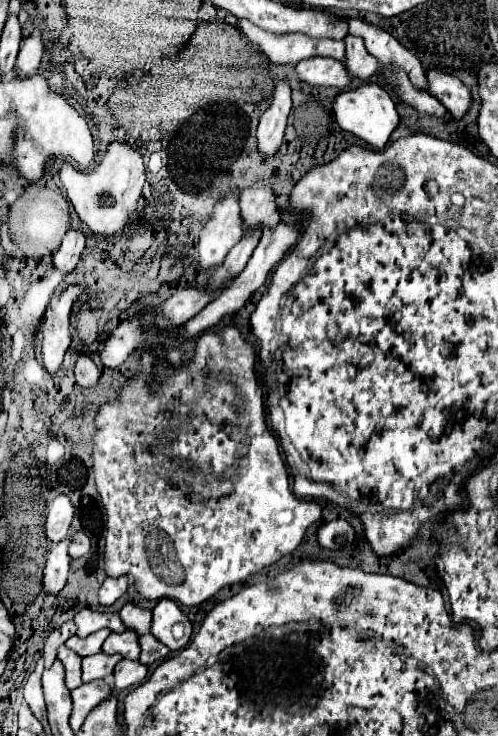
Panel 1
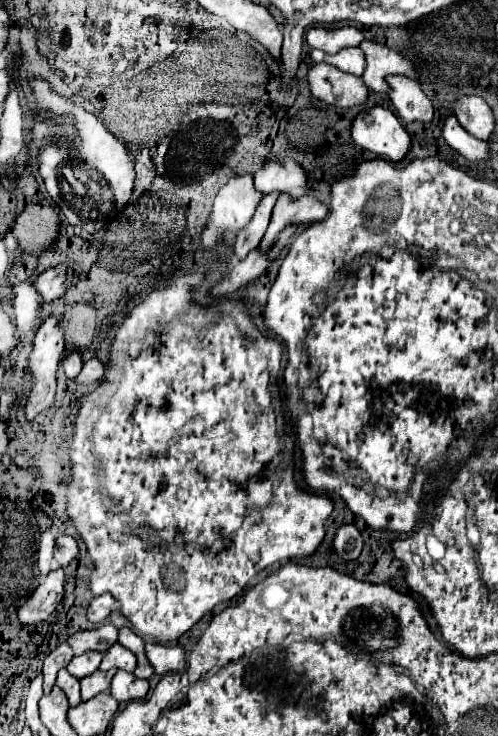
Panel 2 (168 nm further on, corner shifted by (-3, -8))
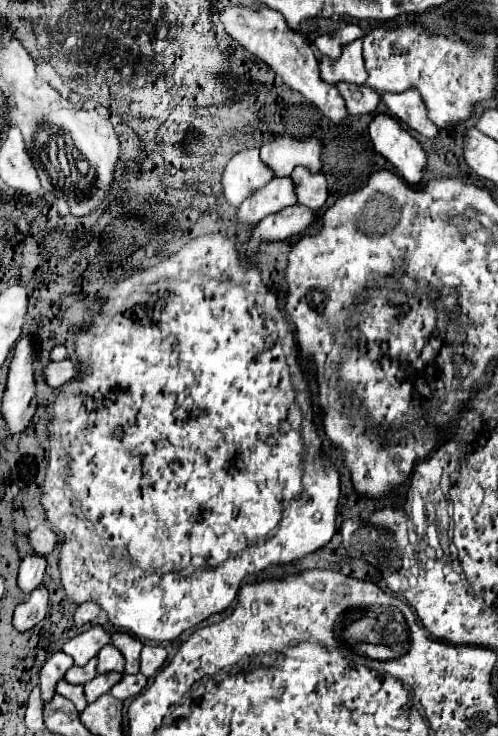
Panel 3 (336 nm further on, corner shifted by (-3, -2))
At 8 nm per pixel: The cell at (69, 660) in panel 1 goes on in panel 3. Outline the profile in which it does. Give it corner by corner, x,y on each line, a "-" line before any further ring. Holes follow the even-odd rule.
63,679
63,681
59,681
59,685
57,685
57,693
63,695
65,699
73,701
79,711
83,711
83,709
87,707
87,699
85,699
85,695
83,695
83,685
71,685
71,683
67,683
67,681

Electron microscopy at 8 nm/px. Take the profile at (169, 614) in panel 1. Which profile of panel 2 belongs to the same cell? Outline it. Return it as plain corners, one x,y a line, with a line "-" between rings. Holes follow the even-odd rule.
147,643
145,645
147,657
151,665
155,667
155,673
171,673
171,671
183,671
185,669
185,657
187,651
181,645
159,645
159,643

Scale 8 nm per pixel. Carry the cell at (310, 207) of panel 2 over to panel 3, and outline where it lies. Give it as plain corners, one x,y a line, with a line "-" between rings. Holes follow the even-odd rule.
295,167
291,177
295,181
297,201
301,205
307,205
313,211
321,209
323,203
327,201
325,175
323,173
311,173
311,171
307,171
307,167

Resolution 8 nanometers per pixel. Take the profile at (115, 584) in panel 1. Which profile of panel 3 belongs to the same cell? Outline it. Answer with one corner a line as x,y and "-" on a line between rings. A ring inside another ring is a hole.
83,603
83,605
79,605
79,607
75,609
73,621
75,621
75,625
77,625
77,627
87,625
87,623
93,623
93,621
97,619
99,611
101,611
101,609
99,609
99,605
95,605
95,603

